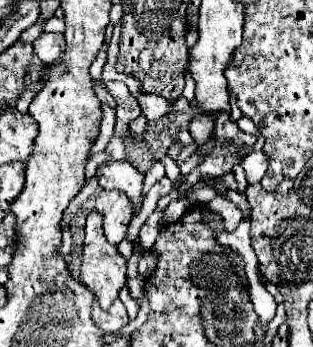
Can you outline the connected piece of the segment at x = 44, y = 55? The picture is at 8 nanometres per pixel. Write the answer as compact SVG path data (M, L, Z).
M43 32L35 42L35 54L41 58L43 64L51 64L55 60L59 60L63 56L65 50L65 40L63 34L51 34L51 32Z

